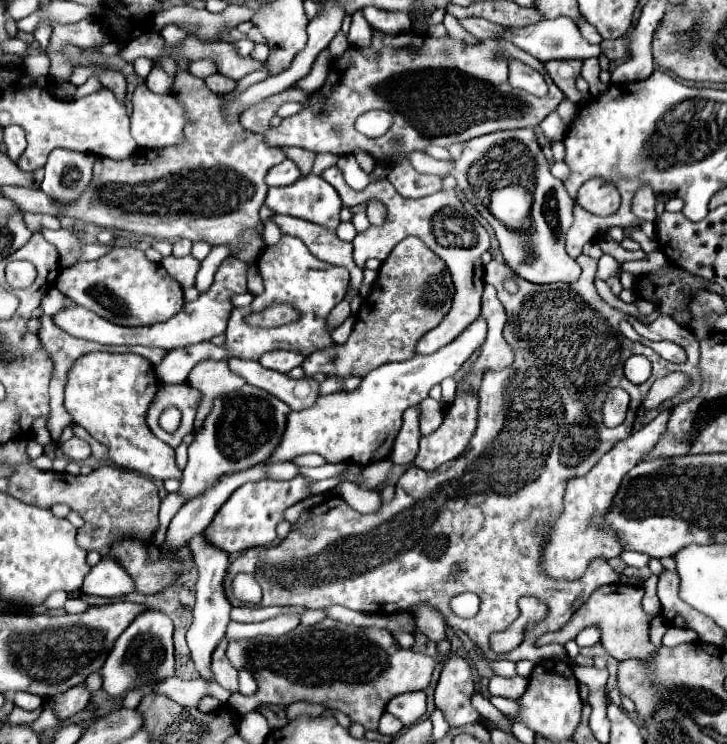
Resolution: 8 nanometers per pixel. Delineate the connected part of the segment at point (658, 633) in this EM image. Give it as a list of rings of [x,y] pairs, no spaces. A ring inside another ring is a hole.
[[[655,617],[655,621],[651,623],[651,643],[655,647],[661,647],[661,637],[665,635],[665,631],[667,631],[667,623],[663,619]]]

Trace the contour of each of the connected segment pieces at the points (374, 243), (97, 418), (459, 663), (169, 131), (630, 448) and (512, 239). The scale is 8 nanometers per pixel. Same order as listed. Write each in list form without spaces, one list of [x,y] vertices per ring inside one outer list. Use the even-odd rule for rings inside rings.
[[[329,167],[321,173],[321,177],[331,183],[339,195],[343,206],[352,207],[352,202],[367,202],[369,199],[379,199],[385,203],[387,207],[387,221],[381,227],[369,227],[367,231],[359,233],[353,239],[353,257],[357,267],[365,267],[365,261],[369,257],[375,257],[379,261],[385,261],[389,257],[389,253],[393,251],[393,247],[403,241],[409,235],[419,237],[433,253],[437,253],[449,267],[453,283],[455,283],[455,299],[453,299],[453,307],[451,311],[445,315],[445,319],[441,321],[439,327],[431,329],[415,347],[415,353],[419,355],[431,355],[435,351],[439,351],[441,347],[445,347],[447,343],[451,343],[455,337],[459,337],[459,333],[463,333],[473,321],[477,321],[479,313],[481,313],[481,293],[483,293],[483,265],[481,265],[481,253],[485,253],[489,249],[489,233],[485,231],[485,227],[475,221],[473,217],[467,215],[463,203],[457,197],[455,189],[449,191],[437,191],[433,195],[421,197],[421,199],[403,199],[395,187],[387,181],[375,181],[369,187],[365,187],[363,191],[353,191],[348,187],[344,180],[343,174],[339,171],[339,167]]]
[[[87,353],[77,359],[69,371],[69,381],[65,387],[65,407],[73,415],[73,423],[81,425],[91,433],[93,439],[109,447],[109,459],[123,469],[137,471],[151,479],[181,479],[181,469],[175,465],[175,451],[157,439],[147,427],[147,409],[155,399],[161,383],[153,371],[153,365],[137,353]]]
[[[447,657],[435,689],[435,705],[443,711],[445,721],[451,727],[477,723],[481,719],[471,705],[473,691],[471,665],[463,657]]]
[[[142,83],[136,87],[132,95],[133,112],[131,113],[131,135],[139,147],[169,147],[177,145],[183,139],[183,127],[187,123],[183,115],[183,107],[171,95],[155,95]]]
[[[663,409],[651,423],[647,423],[643,429],[635,431],[629,439],[617,443],[607,457],[603,457],[585,477],[575,477],[567,485],[565,493],[565,511],[557,519],[553,531],[547,533],[547,547],[543,555],[543,571],[549,577],[557,579],[579,579],[589,561],[595,557],[617,557],[621,555],[623,547],[619,545],[619,535],[607,525],[605,515],[607,509],[611,509],[611,501],[615,493],[619,491],[619,485],[623,477],[643,459],[647,459],[647,453],[659,443],[659,437],[663,437],[663,429],[667,429],[667,421],[671,417],[671,409]]]
[[[531,129],[495,131],[491,135],[475,137],[463,145],[463,153],[453,161],[451,173],[457,179],[457,189],[475,205],[475,209],[495,229],[505,263],[523,279],[531,283],[573,283],[579,279],[581,267],[573,257],[565,253],[565,233],[573,221],[573,199],[565,191],[563,183],[549,171],[549,163],[537,143]],[[515,181],[527,181],[533,185],[533,203],[527,229],[509,229],[489,211],[489,195],[499,187],[509,187]]]

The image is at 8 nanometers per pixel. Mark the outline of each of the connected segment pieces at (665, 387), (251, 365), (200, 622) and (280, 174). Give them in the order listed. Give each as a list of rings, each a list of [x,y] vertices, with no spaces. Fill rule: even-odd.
[[[671,373],[671,375],[667,375],[667,377],[663,377],[663,379],[659,379],[659,381],[653,383],[651,391],[643,399],[643,405],[647,409],[655,409],[663,401],[675,397],[687,383],[689,383],[689,377],[687,375],[683,375],[683,373]]]
[[[229,359],[231,371],[241,375],[247,383],[265,389],[267,393],[275,395],[277,399],[285,401],[293,411],[307,409],[317,399],[319,383],[313,379],[291,379],[285,373],[265,369],[259,361],[245,361],[245,359]]]
[[[195,535],[189,543],[189,549],[193,553],[193,561],[199,571],[199,581],[197,581],[197,603],[193,607],[193,623],[187,631],[187,643],[191,649],[191,659],[195,661],[195,669],[201,673],[203,679],[213,679],[211,673],[211,653],[225,635],[225,629],[229,625],[229,613],[231,613],[231,603],[225,595],[225,577],[229,569],[229,555],[225,551],[219,551],[217,547],[209,545],[203,541],[201,535]]]
[[[285,159],[283,163],[275,165],[269,173],[267,173],[267,185],[269,187],[285,187],[295,183],[301,177],[301,171],[297,169],[297,165],[289,159]]]

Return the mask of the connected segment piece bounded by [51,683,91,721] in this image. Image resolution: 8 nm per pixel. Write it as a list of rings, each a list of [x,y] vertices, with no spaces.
[[[83,683],[83,685],[75,685],[75,689],[69,689],[67,693],[57,695],[55,701],[51,703],[51,707],[55,709],[55,715],[61,721],[67,721],[69,717],[73,717],[81,709],[85,709],[89,699],[91,699],[91,695],[89,695],[89,691],[85,689],[85,683]]]

